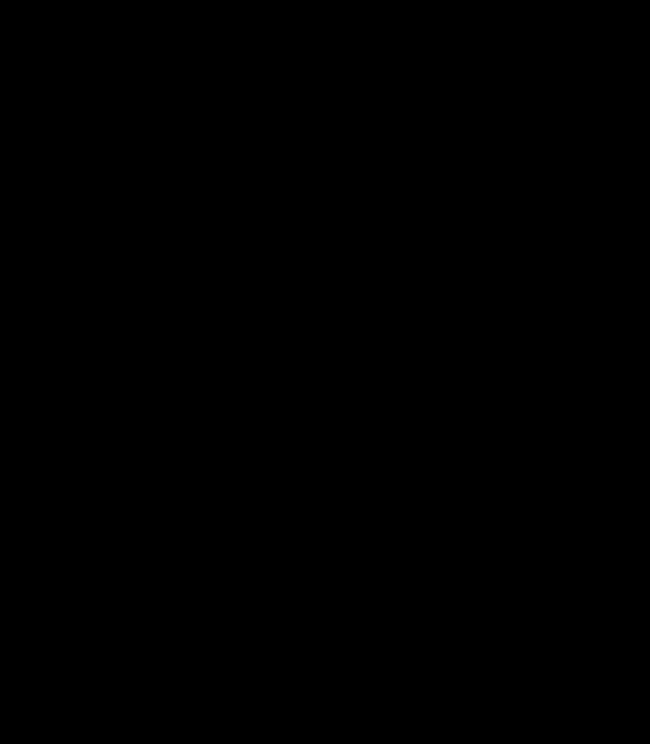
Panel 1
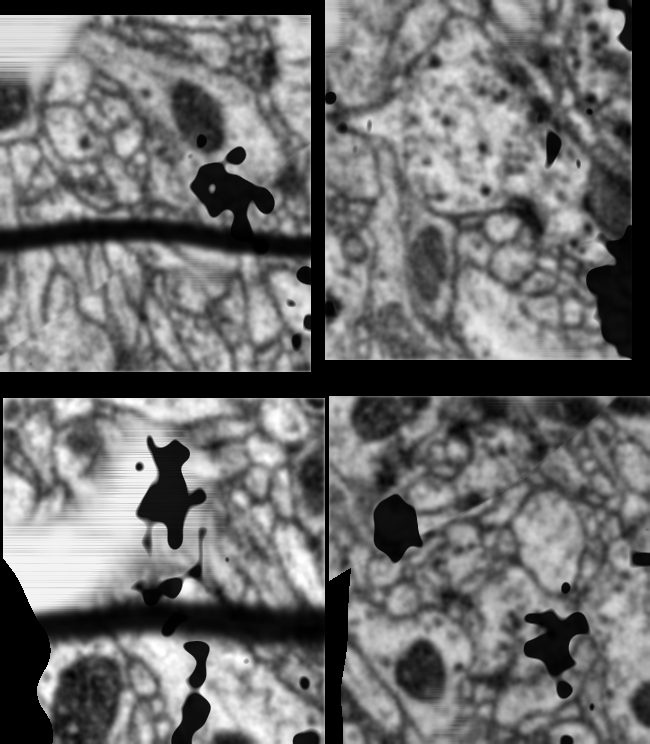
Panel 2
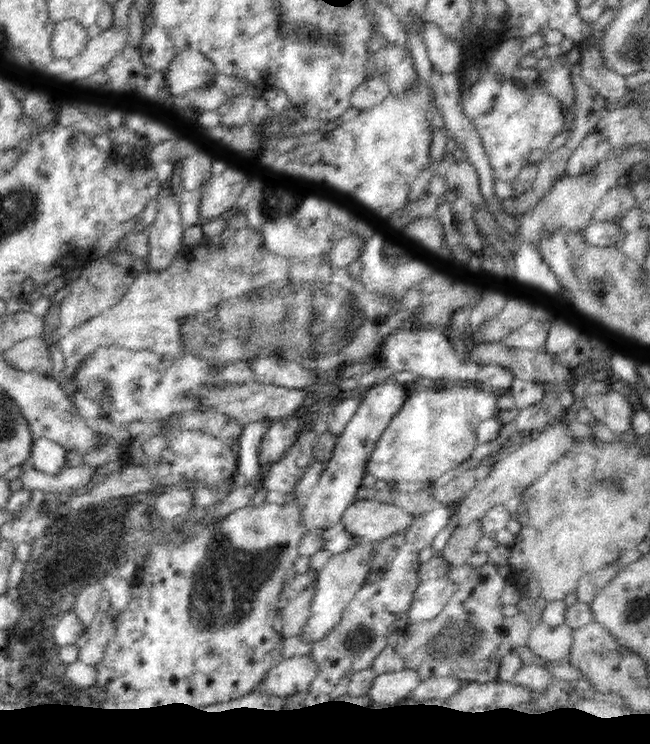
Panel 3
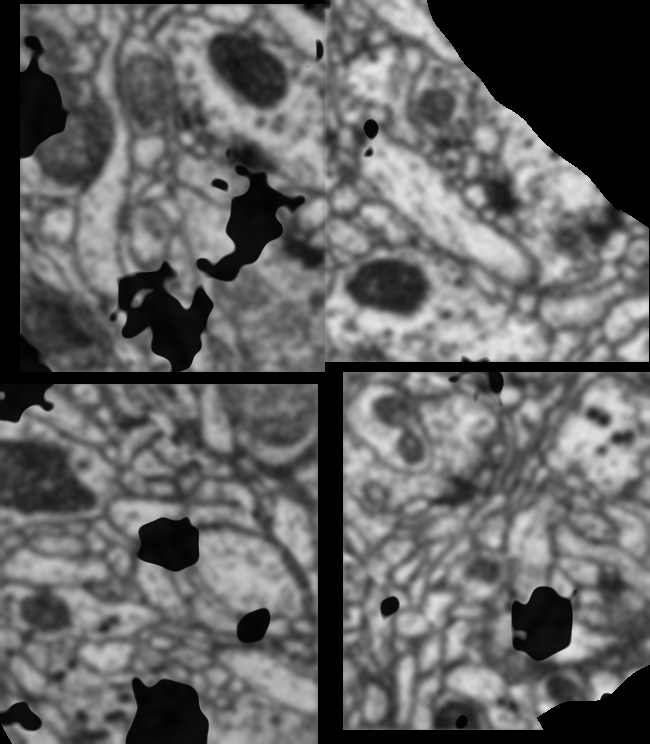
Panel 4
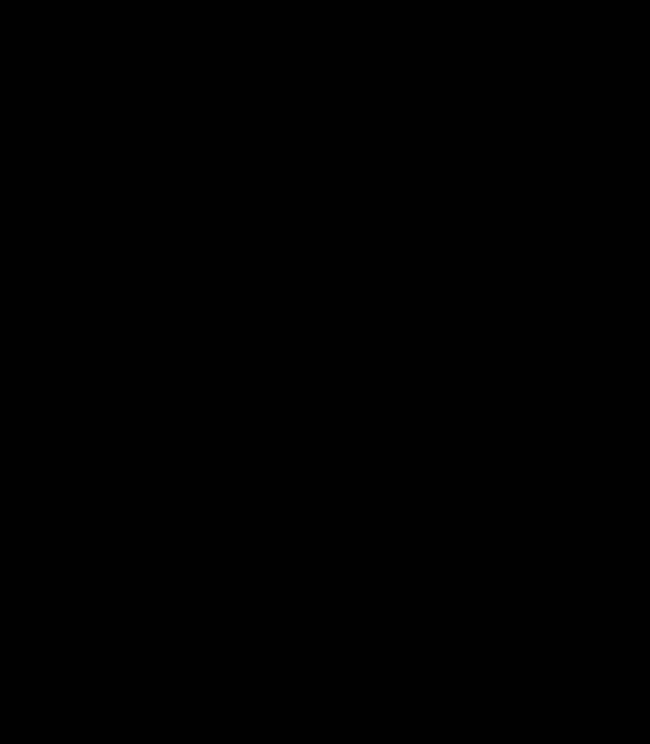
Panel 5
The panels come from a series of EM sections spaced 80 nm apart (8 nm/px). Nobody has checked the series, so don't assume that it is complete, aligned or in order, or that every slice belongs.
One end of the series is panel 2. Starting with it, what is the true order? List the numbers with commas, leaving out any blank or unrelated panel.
2, 3, 4

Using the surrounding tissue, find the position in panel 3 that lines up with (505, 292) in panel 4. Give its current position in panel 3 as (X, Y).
(332, 125)

